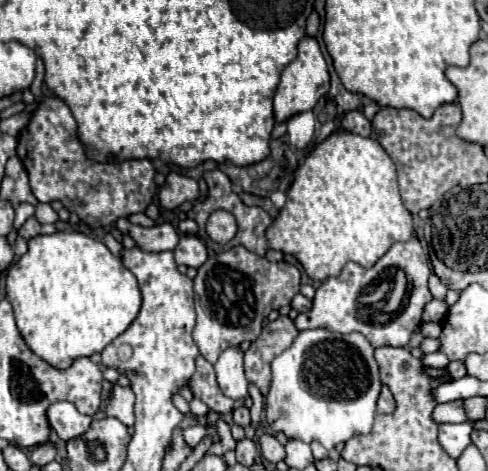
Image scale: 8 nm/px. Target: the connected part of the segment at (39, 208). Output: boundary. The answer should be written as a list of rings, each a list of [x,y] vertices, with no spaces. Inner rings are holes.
[[[38,203],[38,205],[36,205],[34,217],[36,217],[40,223],[56,223],[56,221],[58,221],[58,213],[56,213],[50,205],[46,205],[46,203]]]

